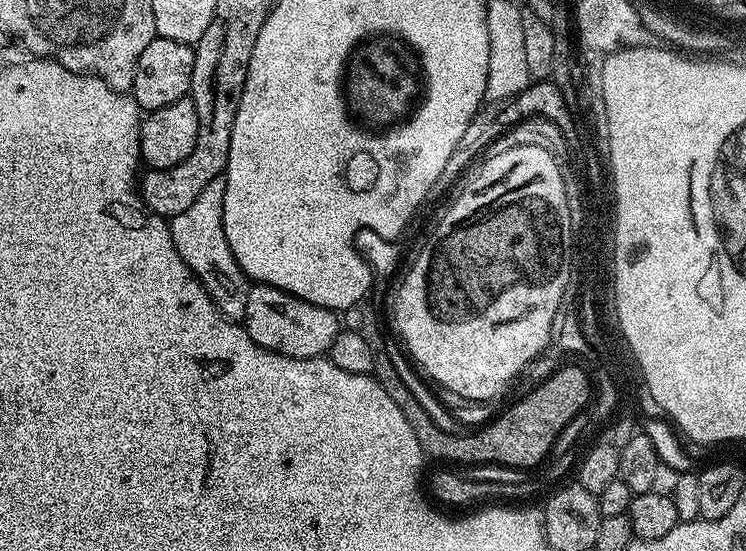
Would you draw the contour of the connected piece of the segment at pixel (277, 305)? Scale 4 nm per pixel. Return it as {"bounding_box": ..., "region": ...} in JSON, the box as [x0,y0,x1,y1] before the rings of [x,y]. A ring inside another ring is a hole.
{"bounding_box":[242,283,342,360],"region":[[[253,283],[248,290],[242,327],[259,348],[299,360],[314,360],[331,353],[334,338],[342,330],[342,320],[333,309],[314,306],[269,284]]]}

